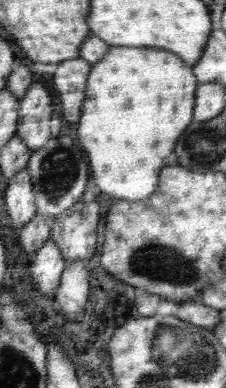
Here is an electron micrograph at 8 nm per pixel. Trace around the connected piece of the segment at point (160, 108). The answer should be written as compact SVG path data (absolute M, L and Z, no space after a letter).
M110 46L110 50L103 56L103 59L96 64L97 69L93 69L93 81L89 81L89 101L85 101L85 117L80 117L81 121L78 121L72 129L80 146L89 155L89 166L93 172L93 179L101 193L105 191L111 197L117 197L119 200L149 199L159 189L159 179L165 169L163 159L176 150L175 141L180 140L180 137L188 131L189 124L193 123L195 119L196 89L199 87L195 71L192 66L182 60L182 57L161 48Z

